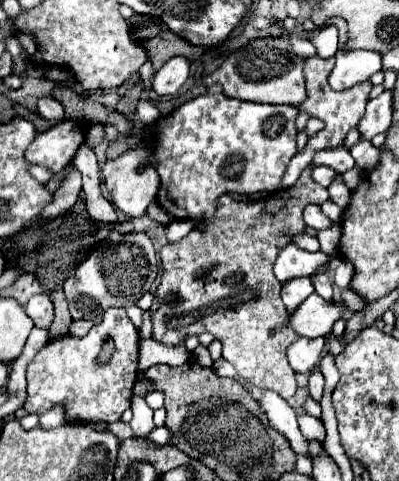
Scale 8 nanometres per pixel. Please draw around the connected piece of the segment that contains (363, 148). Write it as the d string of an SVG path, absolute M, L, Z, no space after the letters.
M361 140L355 146L351 146L349 150L355 162L357 162L357 166L363 168L363 170L377 166L377 162L379 162L379 150L369 140Z

